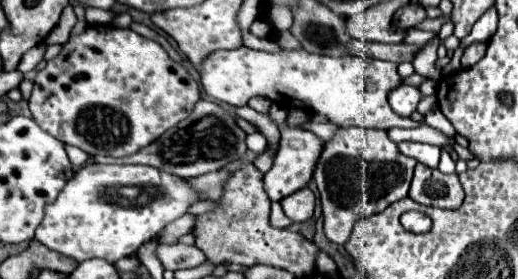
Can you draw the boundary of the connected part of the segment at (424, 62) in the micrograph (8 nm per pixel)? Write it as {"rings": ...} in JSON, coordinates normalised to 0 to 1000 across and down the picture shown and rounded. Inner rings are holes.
{"rings":[[[836,133],[836,140],[828,140],[828,147],[813,168],[813,183],[805,190],[805,204],[801,204],[801,219],[797,219],[801,262],[847,290],[851,247],[840,240],[840,219],[844,219],[844,168],[847,168],[847,161],[851,161],[847,133]]]}

